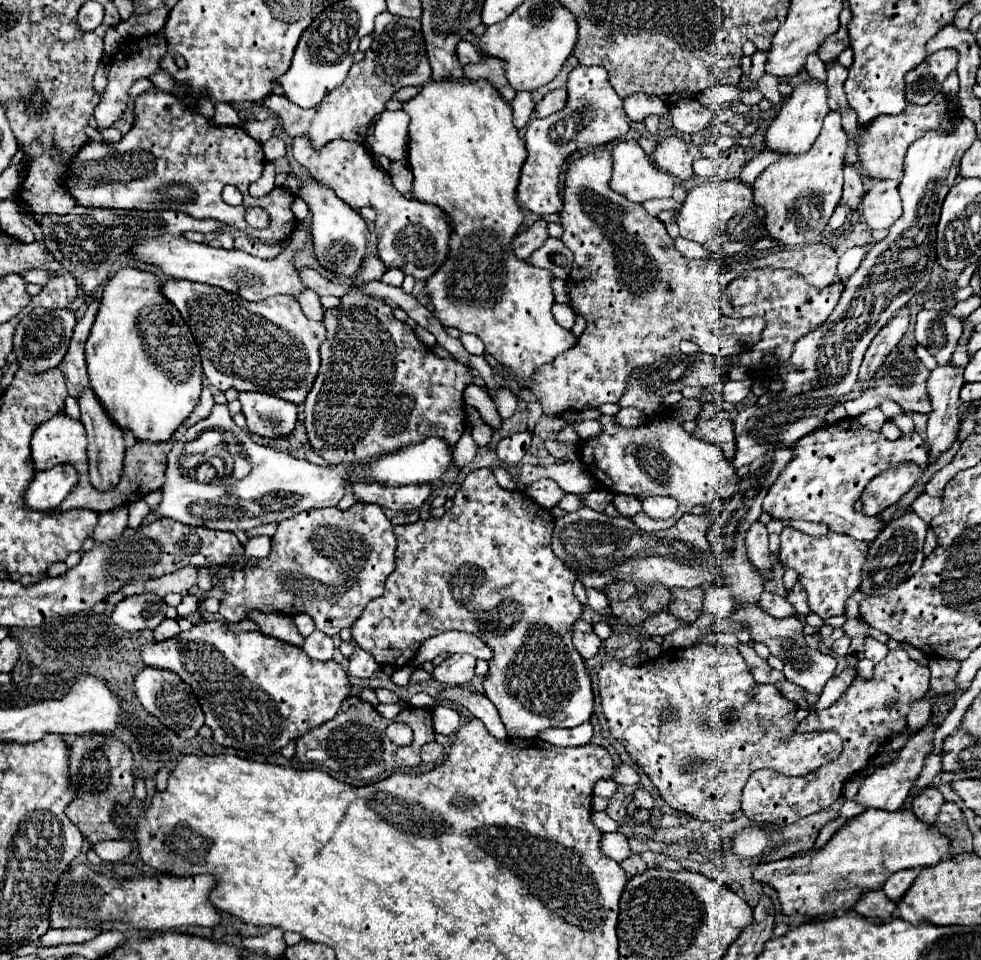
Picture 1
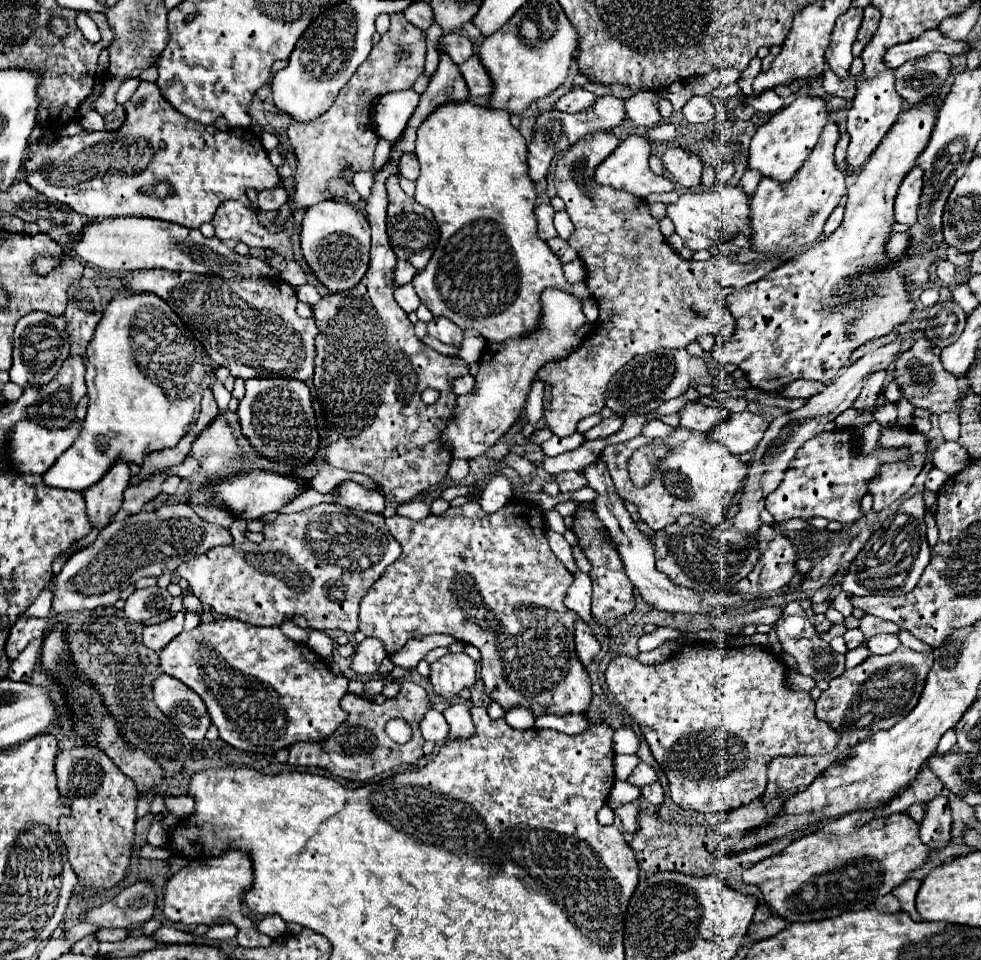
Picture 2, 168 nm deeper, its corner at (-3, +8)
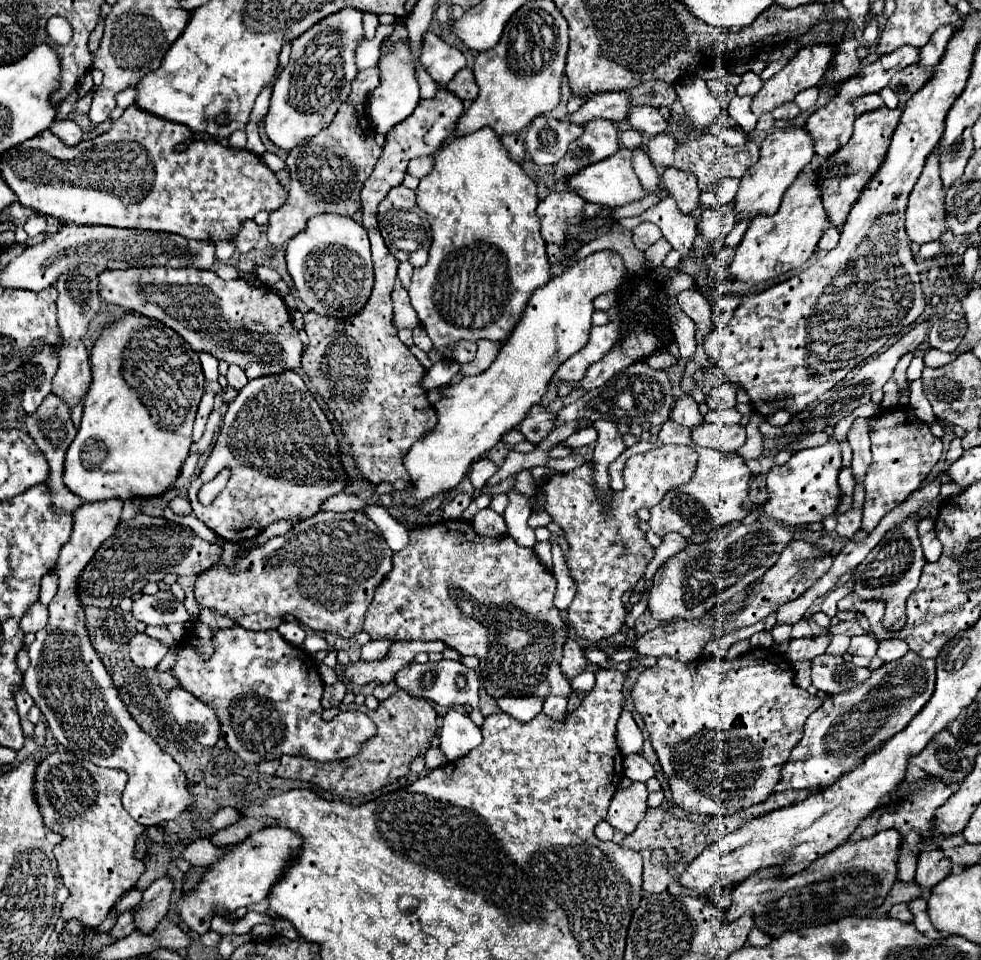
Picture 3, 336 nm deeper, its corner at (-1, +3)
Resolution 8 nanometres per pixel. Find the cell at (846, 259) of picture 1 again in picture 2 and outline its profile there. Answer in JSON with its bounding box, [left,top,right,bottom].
[886,232,908,258]

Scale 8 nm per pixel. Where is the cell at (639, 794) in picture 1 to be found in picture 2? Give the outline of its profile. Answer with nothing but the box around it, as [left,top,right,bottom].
[628,762,658,788]

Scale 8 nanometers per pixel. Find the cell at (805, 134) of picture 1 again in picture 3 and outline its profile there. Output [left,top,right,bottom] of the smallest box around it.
[734,129,814,221]

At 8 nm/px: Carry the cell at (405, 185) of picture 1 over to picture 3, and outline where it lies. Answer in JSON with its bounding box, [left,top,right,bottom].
[408,155,434,179]

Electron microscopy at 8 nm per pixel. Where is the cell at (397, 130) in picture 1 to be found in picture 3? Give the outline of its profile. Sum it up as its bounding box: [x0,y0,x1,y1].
[368,39,420,135]

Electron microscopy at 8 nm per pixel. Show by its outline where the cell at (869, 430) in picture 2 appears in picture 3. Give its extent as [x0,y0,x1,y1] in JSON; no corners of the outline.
[836,483,864,539]

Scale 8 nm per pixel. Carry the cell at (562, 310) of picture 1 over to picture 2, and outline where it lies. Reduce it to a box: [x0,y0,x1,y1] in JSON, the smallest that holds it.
[442,290,586,460]

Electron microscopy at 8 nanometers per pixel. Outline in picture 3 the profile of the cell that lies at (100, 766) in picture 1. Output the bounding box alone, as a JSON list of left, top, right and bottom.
[34,753,146,927]

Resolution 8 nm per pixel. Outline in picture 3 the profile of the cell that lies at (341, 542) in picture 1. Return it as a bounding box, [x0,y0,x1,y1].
[196,511,392,639]

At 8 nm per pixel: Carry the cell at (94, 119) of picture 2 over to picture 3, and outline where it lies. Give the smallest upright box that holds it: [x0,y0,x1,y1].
[50,119,82,147]

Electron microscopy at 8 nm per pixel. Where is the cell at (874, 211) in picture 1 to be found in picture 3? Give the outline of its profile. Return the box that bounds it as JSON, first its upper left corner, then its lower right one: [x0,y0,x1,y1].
[906,149,946,245]

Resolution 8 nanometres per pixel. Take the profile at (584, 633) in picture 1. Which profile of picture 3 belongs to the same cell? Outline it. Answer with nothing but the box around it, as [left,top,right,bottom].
[560,639,588,679]

